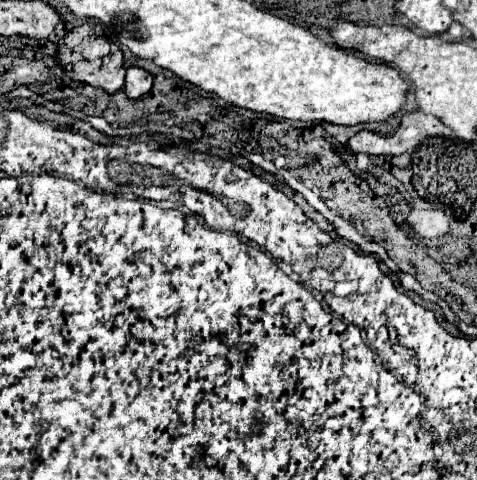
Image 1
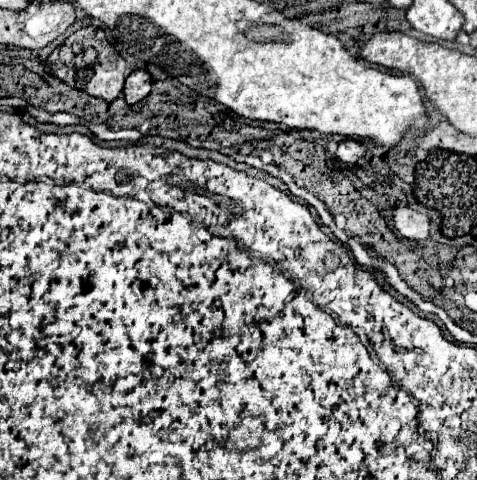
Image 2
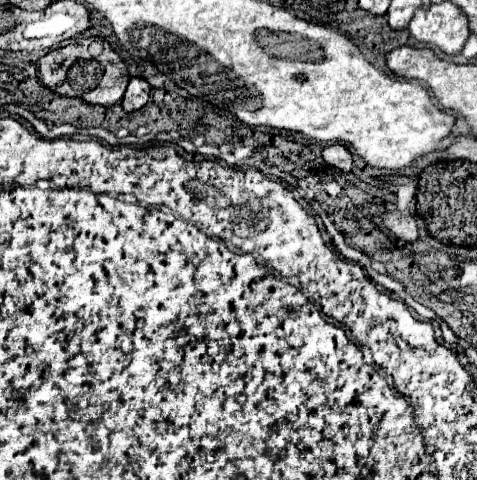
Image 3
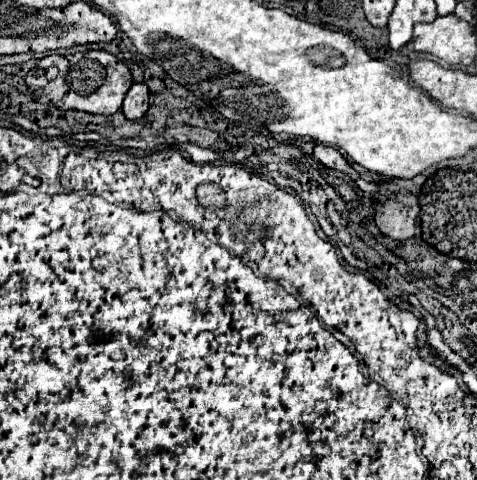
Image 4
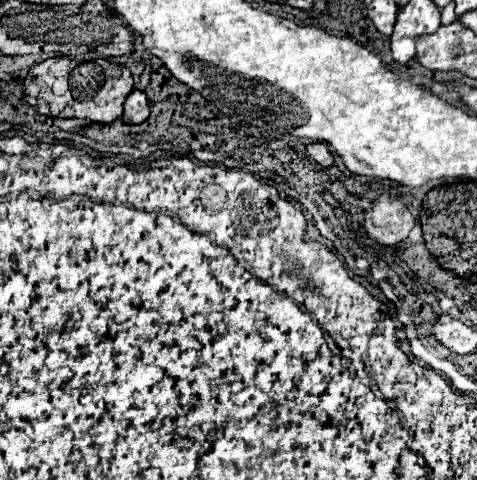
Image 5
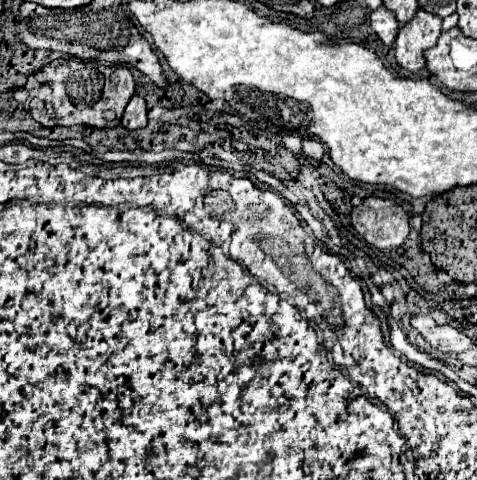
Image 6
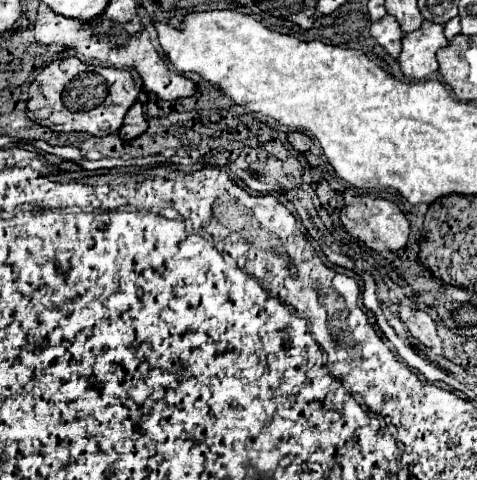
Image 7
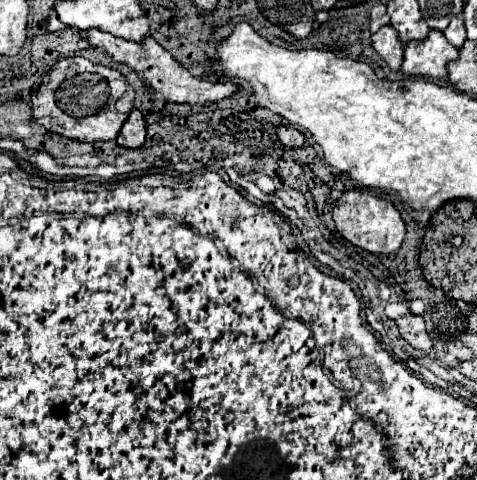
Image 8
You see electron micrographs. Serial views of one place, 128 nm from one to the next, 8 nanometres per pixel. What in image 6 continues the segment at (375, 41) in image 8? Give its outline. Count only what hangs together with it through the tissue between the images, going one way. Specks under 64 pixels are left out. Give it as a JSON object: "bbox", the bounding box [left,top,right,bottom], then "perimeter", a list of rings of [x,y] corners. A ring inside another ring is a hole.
{"bbox":[370,8,398,46],"perimeter":[[[378,8],[370,14],[370,24],[374,28],[374,32],[378,34],[378,38],[386,44],[386,46],[392,46],[394,40],[396,40],[396,34],[398,34],[398,20],[394,16],[394,12],[388,12],[388,8]]]}

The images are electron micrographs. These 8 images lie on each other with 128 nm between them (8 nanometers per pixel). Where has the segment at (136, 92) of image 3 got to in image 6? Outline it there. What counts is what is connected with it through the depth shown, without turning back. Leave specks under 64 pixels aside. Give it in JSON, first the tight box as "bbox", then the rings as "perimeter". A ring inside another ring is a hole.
{"bbox":[120,94,148,130],"perimeter":[[[134,94],[134,96],[132,96],[132,100],[128,102],[128,106],[126,106],[124,114],[122,114],[122,122],[120,122],[120,124],[122,124],[124,128],[128,128],[128,130],[144,128],[144,126],[146,126],[146,122],[148,122],[146,112],[148,112],[148,108],[146,108],[144,98],[140,98],[138,94]]]}

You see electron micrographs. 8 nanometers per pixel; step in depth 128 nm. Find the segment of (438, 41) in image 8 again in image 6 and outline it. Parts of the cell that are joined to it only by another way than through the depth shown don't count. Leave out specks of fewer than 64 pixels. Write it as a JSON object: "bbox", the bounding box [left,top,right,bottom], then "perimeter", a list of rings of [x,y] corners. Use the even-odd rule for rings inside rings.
{"bbox":[394,8,442,74],"perimeter":[[[418,8],[416,16],[404,24],[398,32],[398,38],[394,42],[394,52],[396,52],[396,62],[410,70],[412,74],[420,72],[426,62],[424,62],[424,50],[434,46],[438,36],[440,36],[440,26],[442,18],[432,16],[424,8]]]}

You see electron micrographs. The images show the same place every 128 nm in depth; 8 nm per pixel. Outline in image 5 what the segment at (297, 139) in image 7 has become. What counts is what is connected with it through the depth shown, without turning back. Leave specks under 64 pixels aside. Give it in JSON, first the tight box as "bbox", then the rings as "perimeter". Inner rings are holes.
{"bbox":[306,142,334,166],"perimeter":[[[314,142],[314,144],[308,144],[306,148],[308,148],[308,154],[310,154],[320,166],[332,166],[332,164],[334,164],[334,156],[332,156],[332,152],[328,150],[326,144]]]}

